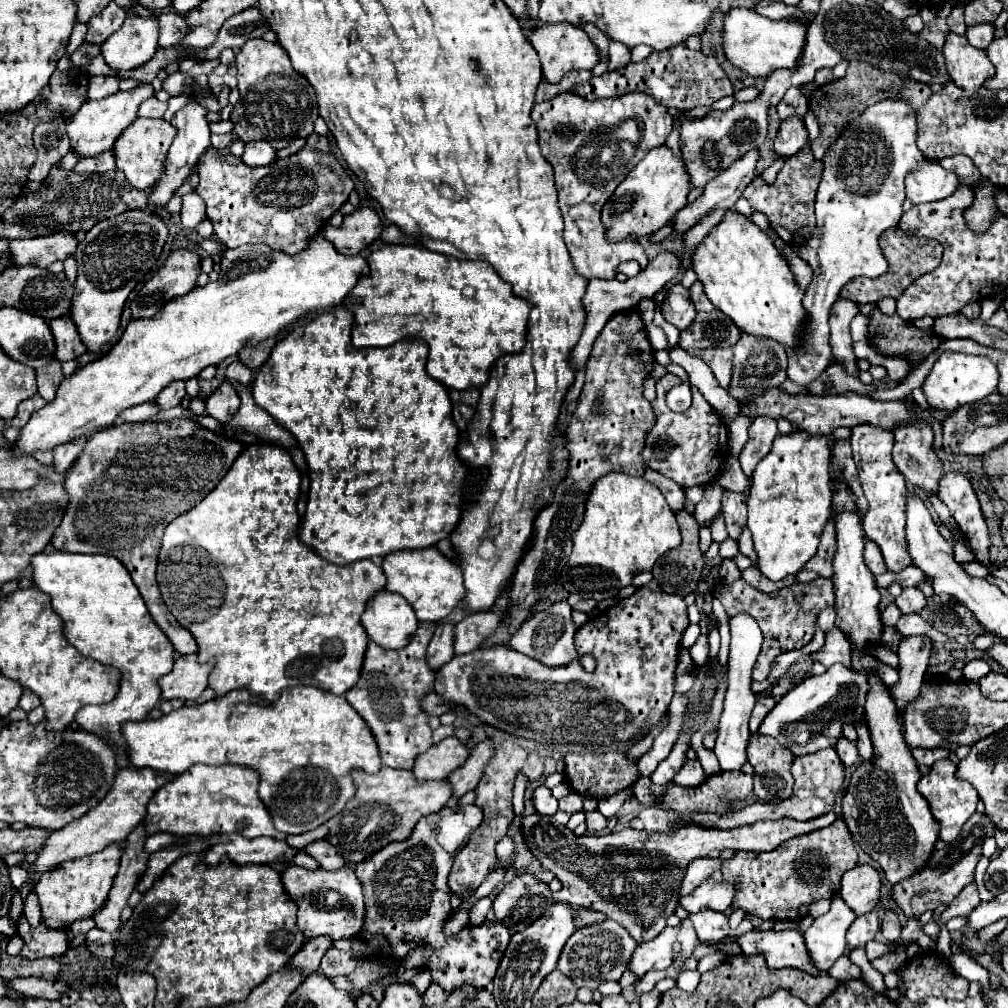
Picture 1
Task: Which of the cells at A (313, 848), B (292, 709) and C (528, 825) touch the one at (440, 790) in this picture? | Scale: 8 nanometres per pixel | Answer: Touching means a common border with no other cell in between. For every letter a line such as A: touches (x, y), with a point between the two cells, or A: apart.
A: touches (336, 850)
B: touches (355, 789)
C: apart

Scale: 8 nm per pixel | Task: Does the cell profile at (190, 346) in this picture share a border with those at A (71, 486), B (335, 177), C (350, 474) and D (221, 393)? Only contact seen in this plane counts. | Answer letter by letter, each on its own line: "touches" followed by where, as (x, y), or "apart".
A: touches (100, 430)
B: touches (272, 247)
C: touches (304, 319)
D: apart

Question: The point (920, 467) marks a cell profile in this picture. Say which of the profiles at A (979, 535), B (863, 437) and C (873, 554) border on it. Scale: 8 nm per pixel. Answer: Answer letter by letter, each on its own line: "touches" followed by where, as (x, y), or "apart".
A: touches (938, 481)
B: touches (892, 457)
C: apart

